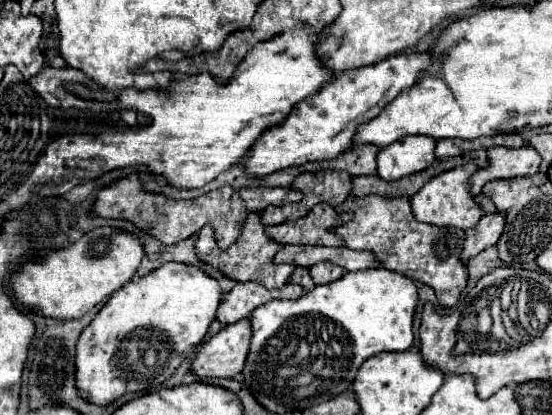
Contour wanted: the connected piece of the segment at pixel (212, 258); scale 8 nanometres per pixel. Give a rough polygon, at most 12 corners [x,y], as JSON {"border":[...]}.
{"border":[[250,213],[228,249],[214,229],[196,237],[202,261],[236,281],[282,287],[294,265],[274,265],[282,245],[266,237],[262,215]]}

